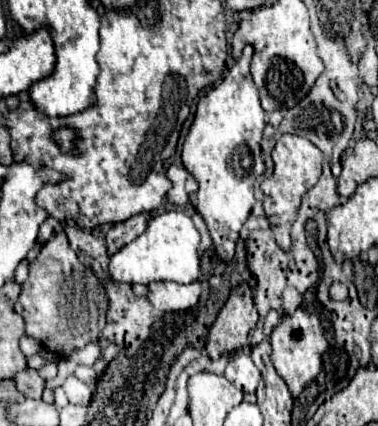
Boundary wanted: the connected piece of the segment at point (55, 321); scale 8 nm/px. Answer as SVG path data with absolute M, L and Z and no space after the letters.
M62 231L46 241L38 257L30 263L30 273L22 283L18 303L22 305L26 335L38 339L50 353L60 357L66 357L72 351L86 347L92 339L98 339L106 323L106 291L98 277L78 261Z

